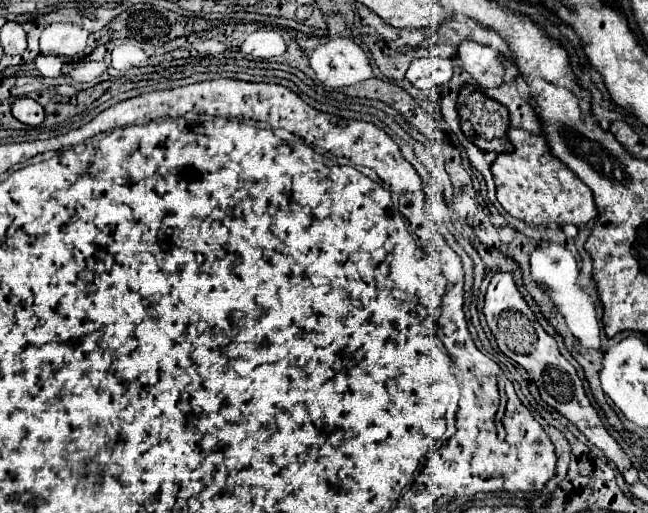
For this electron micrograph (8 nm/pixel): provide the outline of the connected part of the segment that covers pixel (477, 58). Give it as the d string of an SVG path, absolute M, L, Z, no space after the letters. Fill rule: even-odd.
M461 42L457 48L461 68L469 72L483 88L495 88L503 84L503 58L489 46L477 42Z

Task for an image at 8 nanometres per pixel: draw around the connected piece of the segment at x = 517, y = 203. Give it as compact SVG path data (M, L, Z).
M511 128L507 132L507 138L513 144L513 152L499 154L497 160L491 164L497 200L507 214L533 226L539 224L581 226L597 216L591 188L585 186L569 168L565 168L561 160L557 160L549 152L549 146L543 136Z

